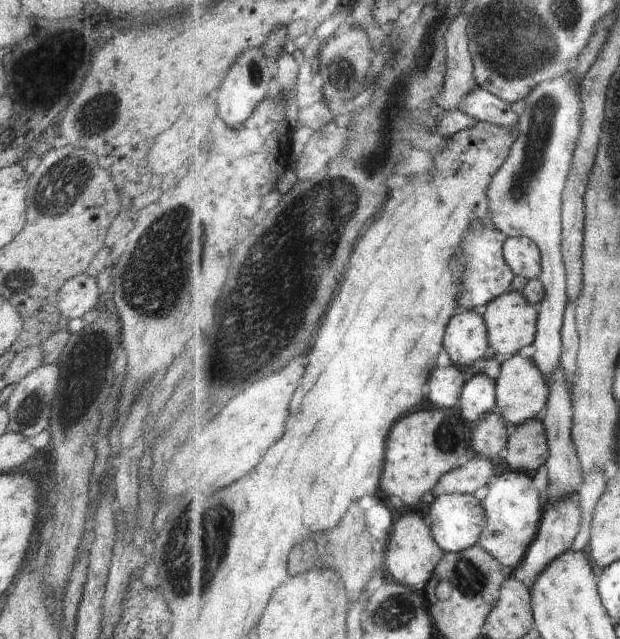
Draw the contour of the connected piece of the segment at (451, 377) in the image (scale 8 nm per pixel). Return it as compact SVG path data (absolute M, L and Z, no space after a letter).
M457 364L441 367L433 373L433 379L429 381L429 399L439 409L451 409L462 401L465 386L465 375Z

